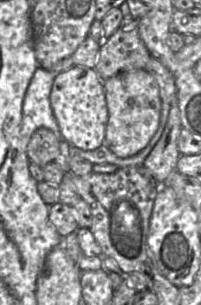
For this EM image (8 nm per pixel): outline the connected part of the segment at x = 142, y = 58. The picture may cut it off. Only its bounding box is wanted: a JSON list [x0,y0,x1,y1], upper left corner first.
[95,17,152,81]

